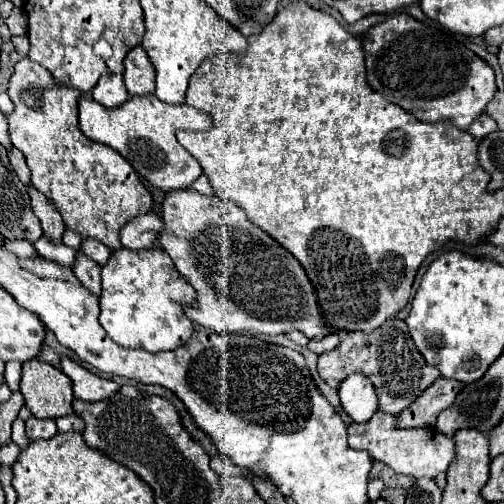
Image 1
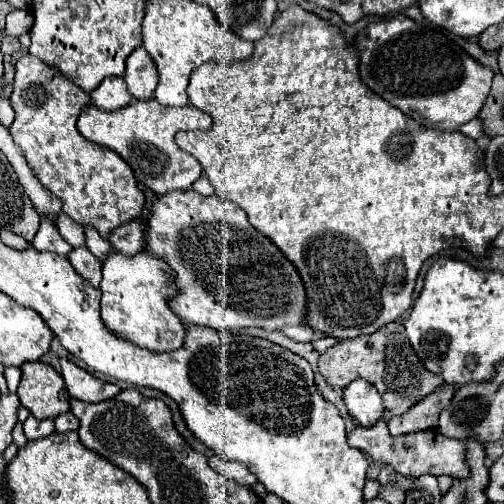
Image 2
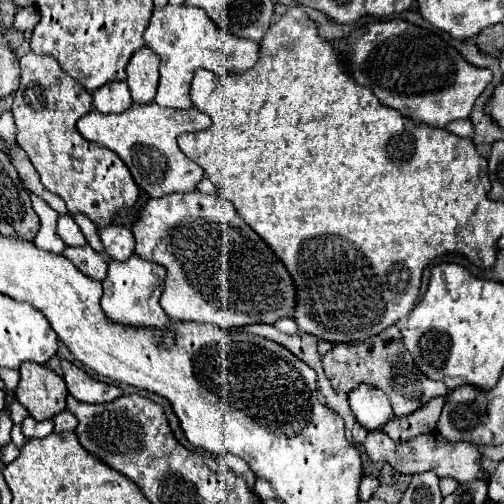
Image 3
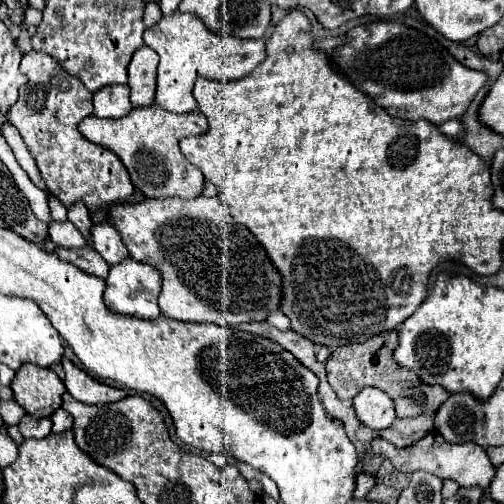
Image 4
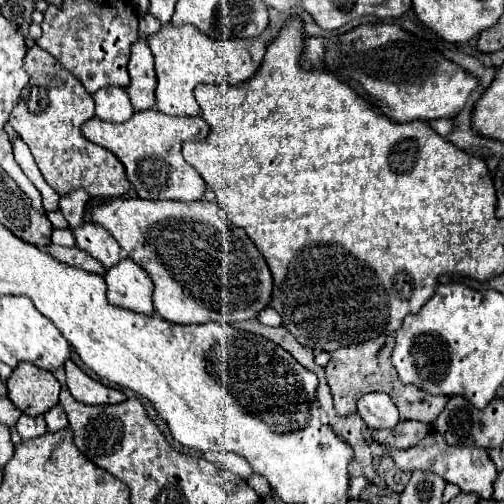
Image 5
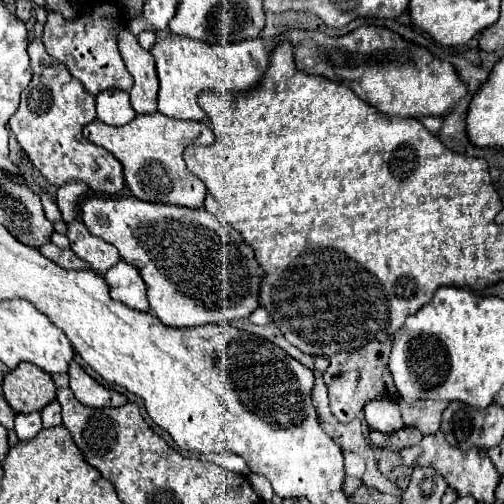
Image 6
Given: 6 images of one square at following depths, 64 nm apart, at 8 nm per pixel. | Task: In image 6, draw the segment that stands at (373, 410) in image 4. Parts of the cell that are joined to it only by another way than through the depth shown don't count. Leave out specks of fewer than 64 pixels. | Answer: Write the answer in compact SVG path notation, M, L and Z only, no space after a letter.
M374 400L368 406L364 406L366 422L372 430L378 432L398 432L404 428L404 420L400 414L400 408L394 400Z

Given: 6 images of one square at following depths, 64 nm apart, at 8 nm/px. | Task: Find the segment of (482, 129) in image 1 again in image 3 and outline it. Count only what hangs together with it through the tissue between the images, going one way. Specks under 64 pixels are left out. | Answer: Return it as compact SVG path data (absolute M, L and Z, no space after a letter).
M456 120L446 130L454 132L460 138L472 138L472 122L468 122L468 120Z

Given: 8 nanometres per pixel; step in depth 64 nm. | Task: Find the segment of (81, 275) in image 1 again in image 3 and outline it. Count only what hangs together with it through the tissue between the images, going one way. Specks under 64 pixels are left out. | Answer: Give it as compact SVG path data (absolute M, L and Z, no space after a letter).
M80 246L80 248L64 248L62 252L64 258L68 258L82 274L94 278L94 280L104 280L106 278L106 270L108 270L108 262L102 254L92 252L90 246Z

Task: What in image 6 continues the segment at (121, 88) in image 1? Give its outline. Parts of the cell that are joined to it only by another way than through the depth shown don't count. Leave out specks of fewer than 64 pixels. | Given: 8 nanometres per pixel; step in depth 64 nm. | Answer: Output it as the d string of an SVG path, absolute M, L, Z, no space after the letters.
M104 90L96 96L96 114L98 120L112 126L126 126L136 118L134 108L130 106L128 92L122 90Z

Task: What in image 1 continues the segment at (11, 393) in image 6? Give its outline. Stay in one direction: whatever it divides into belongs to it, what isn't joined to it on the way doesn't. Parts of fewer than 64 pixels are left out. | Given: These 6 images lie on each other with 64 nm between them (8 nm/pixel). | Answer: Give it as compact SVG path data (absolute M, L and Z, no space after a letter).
M30 360L22 364L20 392L36 418L60 418L72 414L72 382L54 366Z

